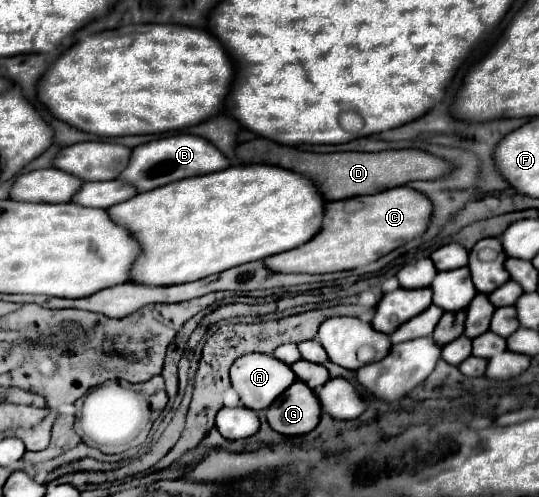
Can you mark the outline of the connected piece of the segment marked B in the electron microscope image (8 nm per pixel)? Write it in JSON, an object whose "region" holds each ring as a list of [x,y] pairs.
{"region":[[[179,133],[179,135],[169,135],[163,139],[155,139],[155,141],[137,145],[133,149],[133,157],[129,159],[129,165],[121,171],[121,177],[117,177],[117,179],[133,185],[141,193],[141,191],[151,191],[161,185],[179,181],[179,179],[223,171],[229,165],[231,165],[231,161],[207,139],[197,137],[197,135]]]}

